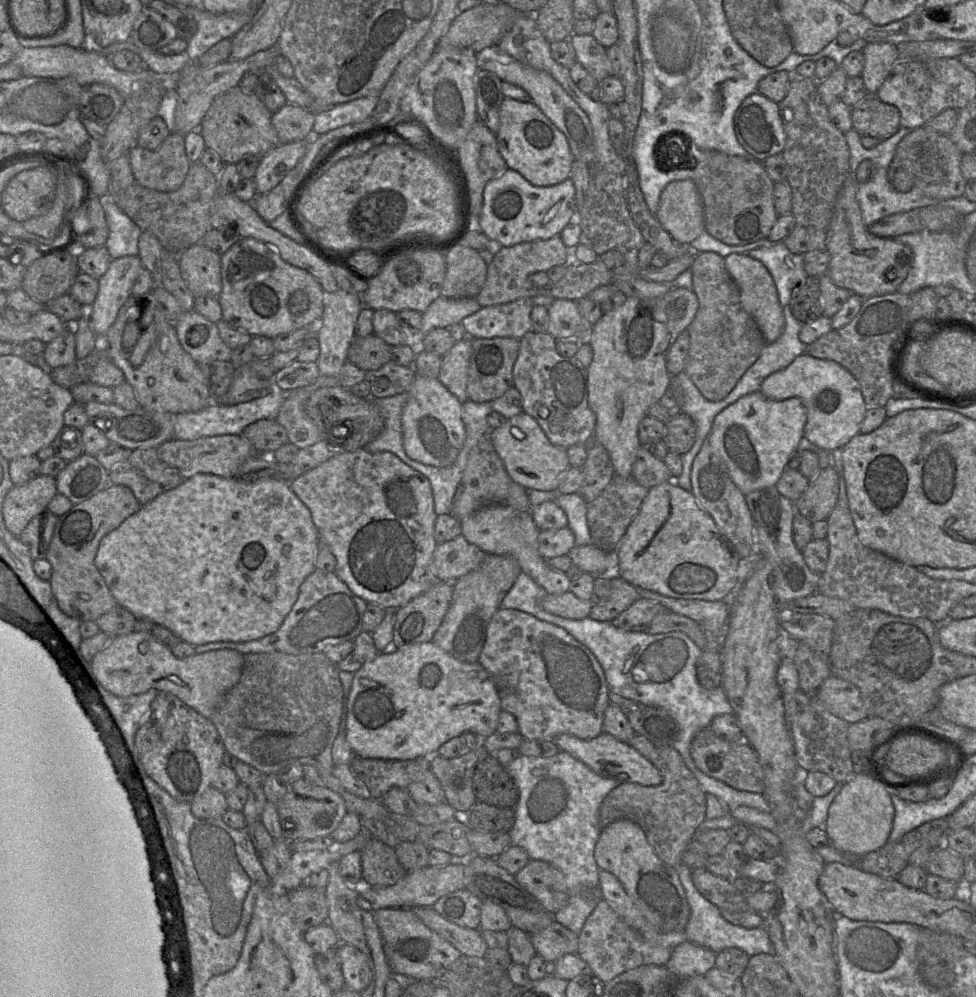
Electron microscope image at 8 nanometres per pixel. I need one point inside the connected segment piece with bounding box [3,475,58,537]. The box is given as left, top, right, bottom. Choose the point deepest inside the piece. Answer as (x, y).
(23, 502)

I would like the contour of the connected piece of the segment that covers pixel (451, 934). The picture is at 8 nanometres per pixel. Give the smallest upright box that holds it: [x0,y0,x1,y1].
[411,907,488,957]

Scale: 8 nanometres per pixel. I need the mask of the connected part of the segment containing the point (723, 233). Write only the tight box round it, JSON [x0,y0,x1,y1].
[689,145,778,245]

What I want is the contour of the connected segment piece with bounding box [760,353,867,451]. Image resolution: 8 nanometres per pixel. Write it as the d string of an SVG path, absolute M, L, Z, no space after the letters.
M807 353L766 377L760 392L773 400L799 398L807 411L804 437L826 451L842 448L860 433L867 411L860 384L847 369L833 360L815 358Z

